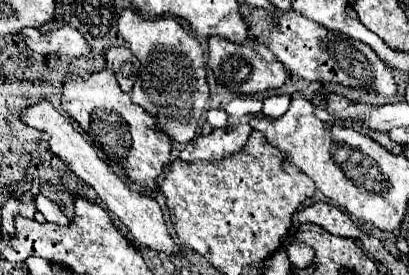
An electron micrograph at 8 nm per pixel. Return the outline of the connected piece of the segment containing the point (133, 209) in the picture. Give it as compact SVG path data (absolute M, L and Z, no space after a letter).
M42 102L42 104L36 104L36 106L30 106L26 110L22 110L22 116L20 116L24 122L28 122L28 126L34 126L42 132L48 134L48 144L50 144L50 150L62 160L66 162L66 166L84 182L88 182L96 192L98 196L102 198L102 202L108 206L110 212L114 212L126 226L128 230L132 232L132 236L142 244L142 246L148 246L148 248L154 248L158 252L166 252L166 254L176 254L178 252L178 246L174 244L174 240L170 238L168 230L166 230L166 224L164 224L164 216L162 216L162 210L160 206L156 204L154 198L148 198L144 194L136 194L136 192L130 192L130 188L126 186L126 182L114 174L106 162L98 156L98 152L94 150L94 146L74 128L74 120L58 110L54 110L54 106L50 102Z

